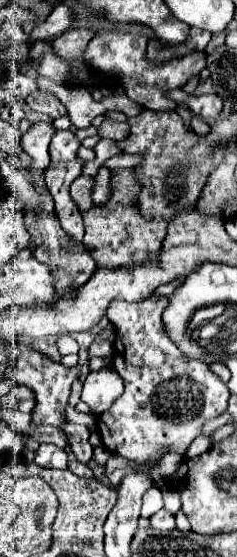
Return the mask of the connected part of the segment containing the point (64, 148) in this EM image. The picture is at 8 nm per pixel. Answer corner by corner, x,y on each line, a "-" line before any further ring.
55,131
53,133
53,141
49,145
49,155
51,161
61,163
61,161
71,161
77,157
77,149
79,149
79,141
75,139
73,131

